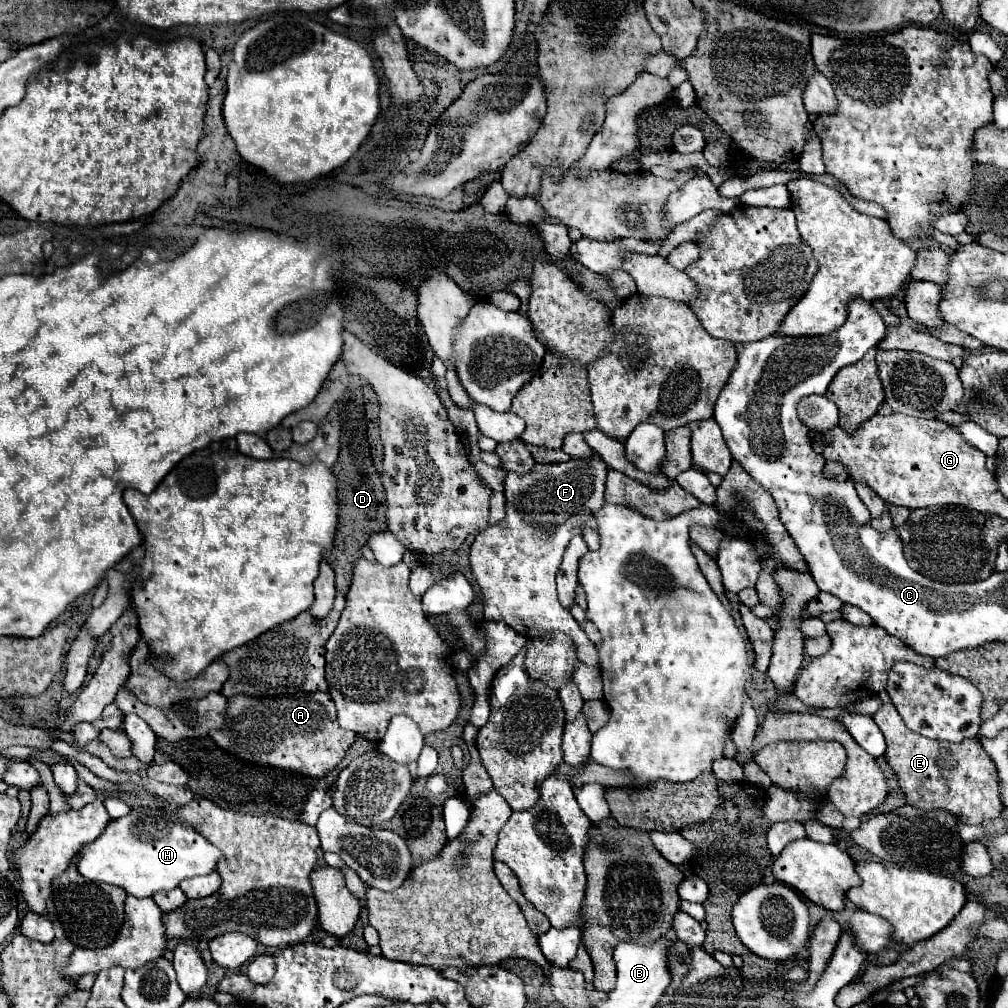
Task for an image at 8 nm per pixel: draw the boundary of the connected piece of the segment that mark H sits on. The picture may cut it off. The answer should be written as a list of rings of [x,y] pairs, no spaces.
[[[133,807],[125,817],[111,819],[107,823],[107,829],[95,841],[91,841],[79,849],[77,871],[89,881],[103,881],[103,883],[121,887],[129,895],[135,895],[135,897],[151,897],[153,893],[175,889],[187,877],[207,875],[207,873],[215,871],[219,857],[223,857],[219,853],[219,849],[215,845],[211,845],[191,825],[181,823],[177,815],[163,813],[163,811],[149,813],[149,809],[145,809],[145,807]]]

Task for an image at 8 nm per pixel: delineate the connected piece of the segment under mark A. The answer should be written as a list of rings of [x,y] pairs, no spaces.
[[[321,691],[278,695],[274,699],[251,699],[239,695],[229,699],[227,713],[229,717],[223,729],[209,733],[221,749],[253,763],[273,765],[309,777],[327,775],[345,757],[355,739],[353,731],[339,727],[335,703],[329,693]]]

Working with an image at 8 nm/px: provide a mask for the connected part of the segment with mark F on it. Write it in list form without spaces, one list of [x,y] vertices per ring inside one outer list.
[[[595,453],[589,459],[569,459],[563,463],[537,463],[531,473],[527,475],[517,475],[517,473],[507,473],[505,479],[505,497],[507,497],[507,517],[505,517],[505,527],[491,525],[483,533],[479,533],[471,545],[469,551],[469,565],[471,573],[481,589],[483,595],[483,605],[485,605],[485,619],[503,619],[507,625],[511,625],[519,635],[531,639],[537,637],[539,633],[553,633],[553,631],[563,631],[567,633],[575,645],[577,645],[577,657],[581,663],[587,667],[597,667],[599,665],[599,653],[597,647],[589,641],[581,625],[573,619],[573,615],[559,605],[557,591],[555,591],[555,575],[561,565],[565,547],[569,545],[571,537],[581,535],[585,521],[597,513],[605,499],[605,477],[607,477],[607,463]]]

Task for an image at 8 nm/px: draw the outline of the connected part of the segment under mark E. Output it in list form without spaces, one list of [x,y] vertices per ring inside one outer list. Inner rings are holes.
[[[883,705],[873,719],[887,739],[885,759],[893,767],[899,787],[905,795],[905,803],[917,809],[945,809],[961,823],[981,825],[1001,815],[1003,801],[999,791],[999,775],[995,763],[989,761],[987,751],[977,737],[961,743],[927,739],[903,723],[895,705]]]

